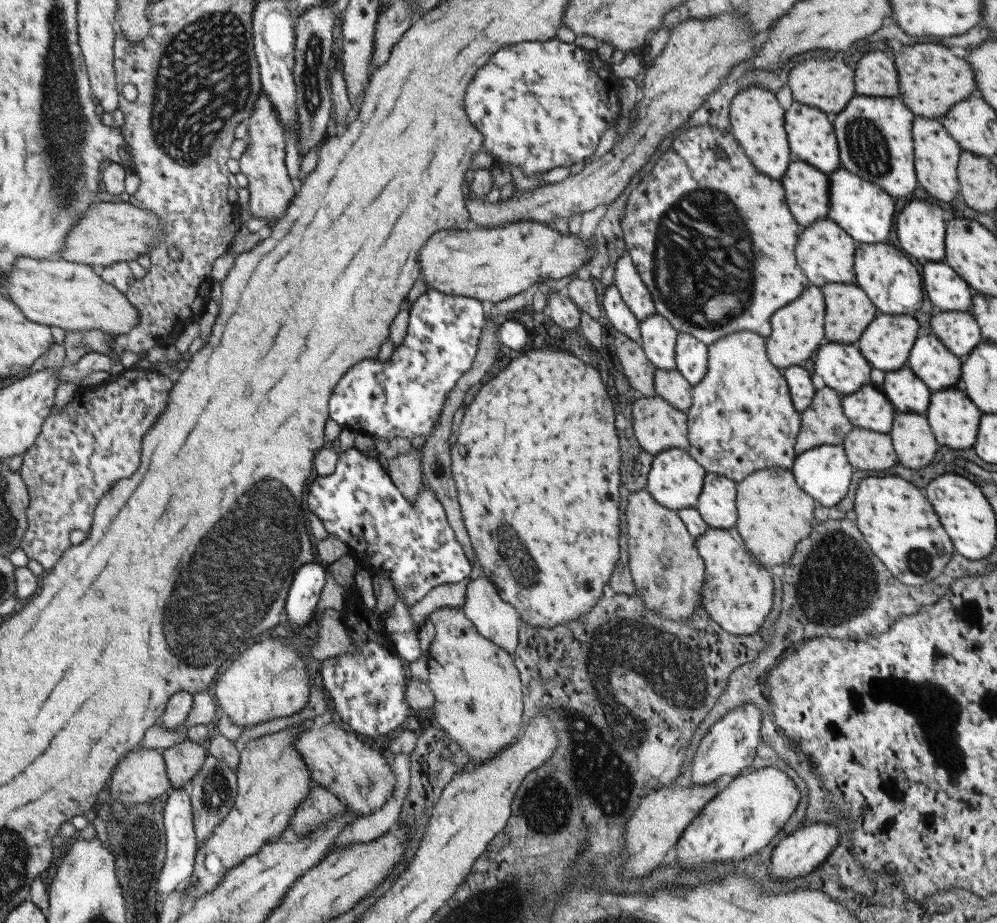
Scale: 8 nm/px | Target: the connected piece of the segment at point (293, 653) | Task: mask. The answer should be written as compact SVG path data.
M266 635L246 649L224 670L214 686L216 706L220 715L228 714L234 725L249 727L274 718L292 716L307 706L312 685L308 664L298 648L288 647L278 639Z

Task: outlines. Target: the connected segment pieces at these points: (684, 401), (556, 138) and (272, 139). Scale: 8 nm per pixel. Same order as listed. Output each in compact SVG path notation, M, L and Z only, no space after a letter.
M656 369L653 385L656 395L666 399L678 410L688 412L692 404L693 386L678 369Z
M559 39L519 42L500 48L488 60L488 66L478 70L466 94L466 106L474 127L484 135L483 148L495 156L496 163L510 162L530 177L558 166L570 167L581 160L589 161L606 128L615 126L622 116L617 98L621 81L612 73L603 50L593 52Z
M264 89L260 90L260 96L256 100L254 110L248 121L247 147L239 160L240 172L248 179L248 192L250 192L251 216L256 219L265 219L267 224L274 224L284 217L284 212L290 204L290 200L297 193L297 185L288 176L284 158L286 156L286 143L284 143L284 128L274 112L274 106Z

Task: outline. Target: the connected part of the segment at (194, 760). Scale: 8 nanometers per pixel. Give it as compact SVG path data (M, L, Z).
M188 738L162 750L168 780L174 789L190 785L208 755L205 745Z

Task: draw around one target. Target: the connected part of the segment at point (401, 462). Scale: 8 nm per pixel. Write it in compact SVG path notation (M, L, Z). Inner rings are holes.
M413 448L412 452L388 460L388 473L398 491L410 502L423 490L422 452Z

